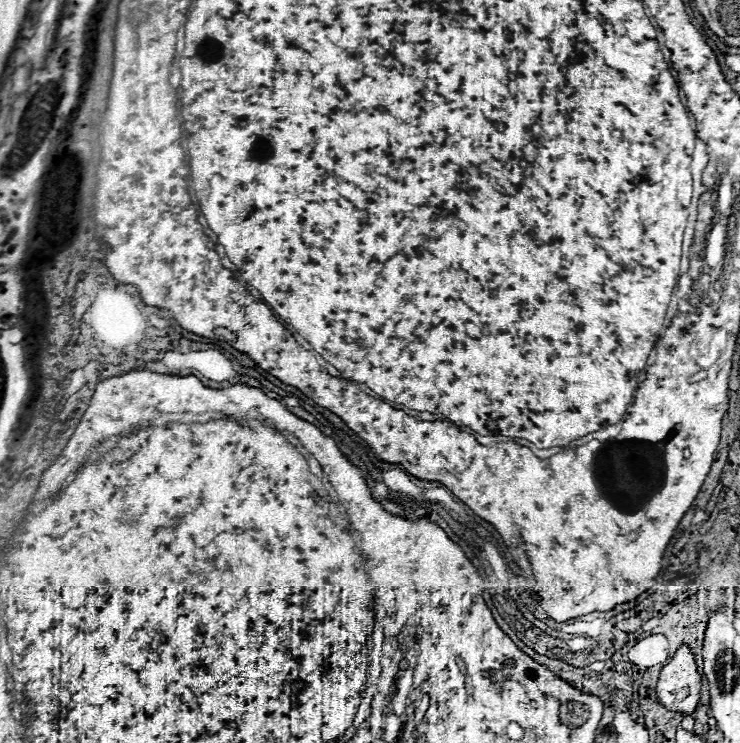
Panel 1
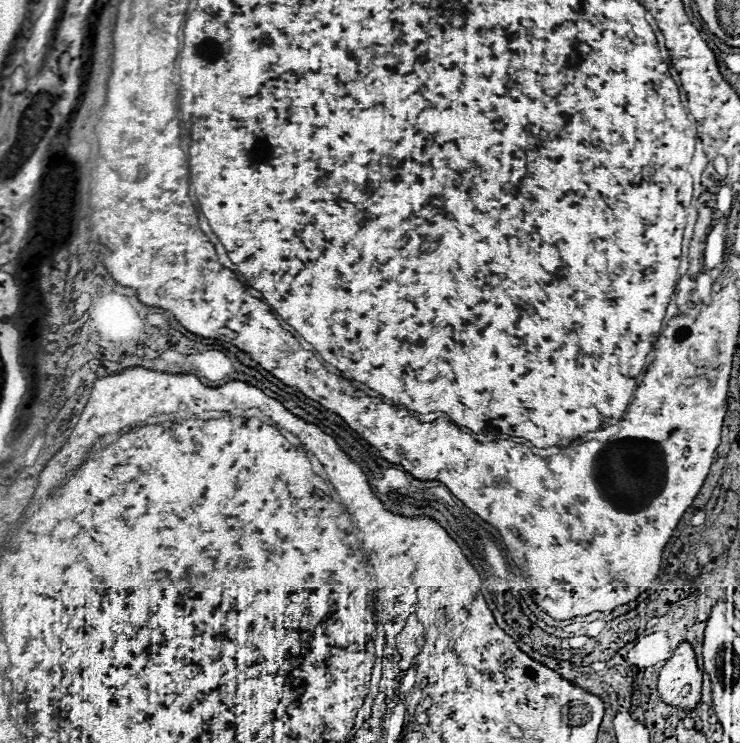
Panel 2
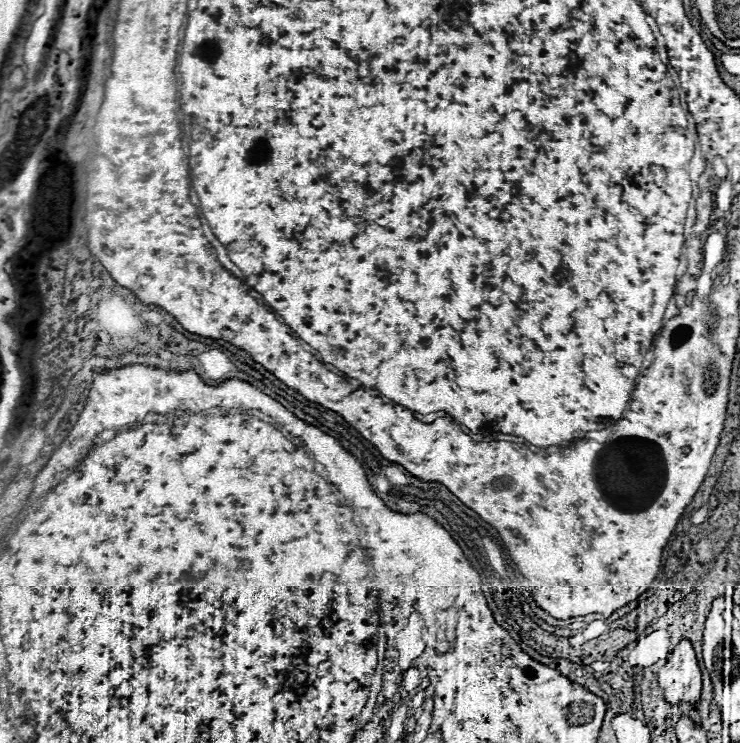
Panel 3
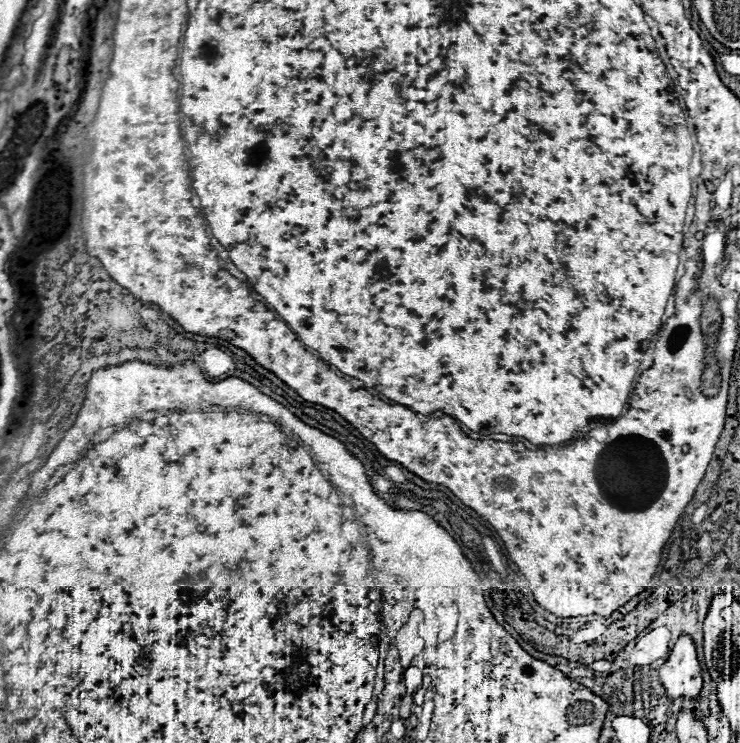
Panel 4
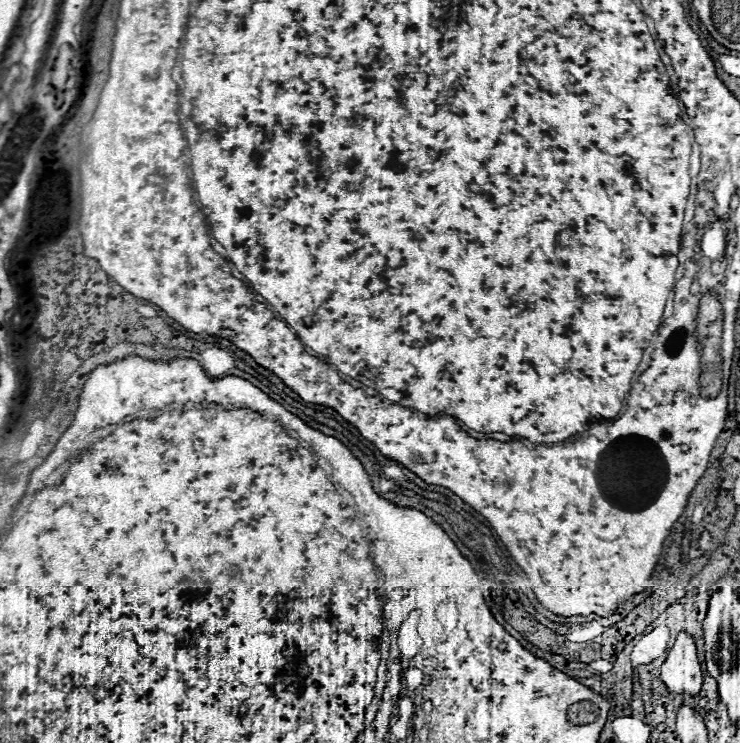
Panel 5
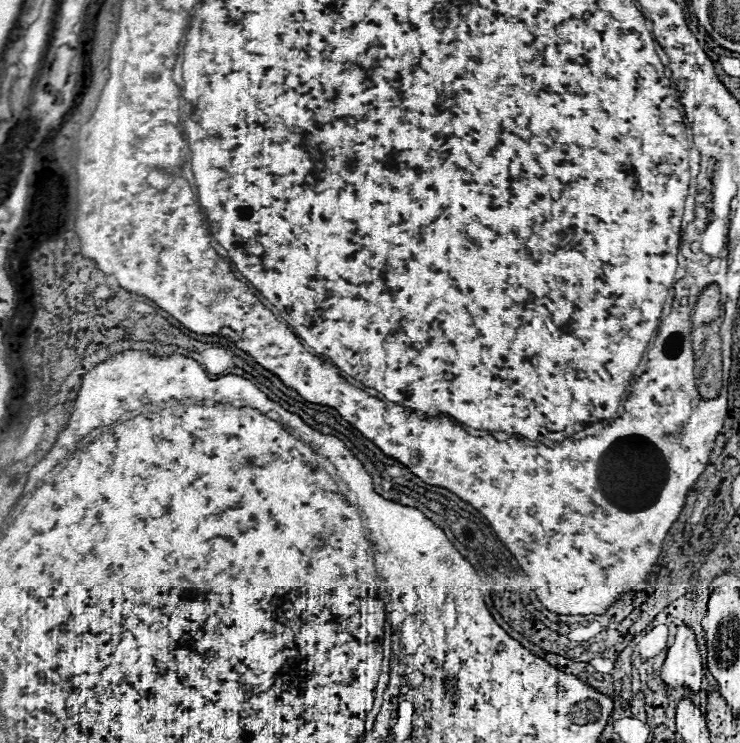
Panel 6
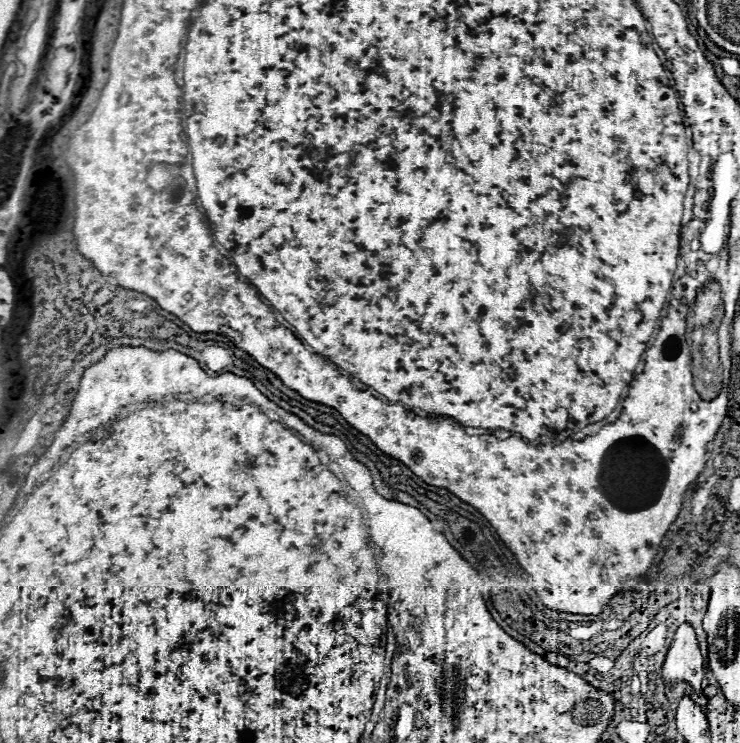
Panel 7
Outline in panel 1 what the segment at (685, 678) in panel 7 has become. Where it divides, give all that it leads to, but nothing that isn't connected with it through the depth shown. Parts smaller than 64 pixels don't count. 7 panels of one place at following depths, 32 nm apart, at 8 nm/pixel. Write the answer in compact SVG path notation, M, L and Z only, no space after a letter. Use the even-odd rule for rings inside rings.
M682 646L660 672L656 684L658 702L668 712L688 716L700 702L700 682L702 676L696 672L694 654L688 646Z

